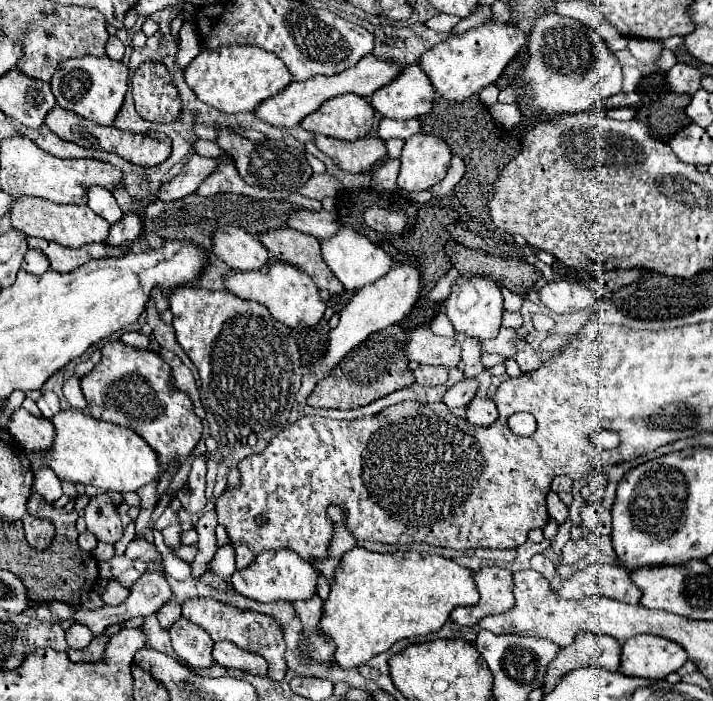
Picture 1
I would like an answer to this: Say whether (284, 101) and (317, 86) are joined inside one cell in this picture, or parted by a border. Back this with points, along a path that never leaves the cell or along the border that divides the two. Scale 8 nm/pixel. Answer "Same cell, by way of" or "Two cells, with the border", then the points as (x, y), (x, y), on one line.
Same cell, by way of (295, 94)

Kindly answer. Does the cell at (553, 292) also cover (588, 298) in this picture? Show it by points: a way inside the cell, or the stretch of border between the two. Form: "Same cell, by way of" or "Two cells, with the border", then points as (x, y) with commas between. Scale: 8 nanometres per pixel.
Same cell, by way of (566, 299)

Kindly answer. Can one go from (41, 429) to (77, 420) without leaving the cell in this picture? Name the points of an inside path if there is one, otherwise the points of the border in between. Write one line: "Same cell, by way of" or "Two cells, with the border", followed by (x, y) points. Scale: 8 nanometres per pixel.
Two cells, with the border (28, 455), (31, 453), (42, 453), (44, 451), (47, 451), (52, 446), (55, 437), (55, 429), (54, 425), (52, 425), (52, 422), (50, 420)

